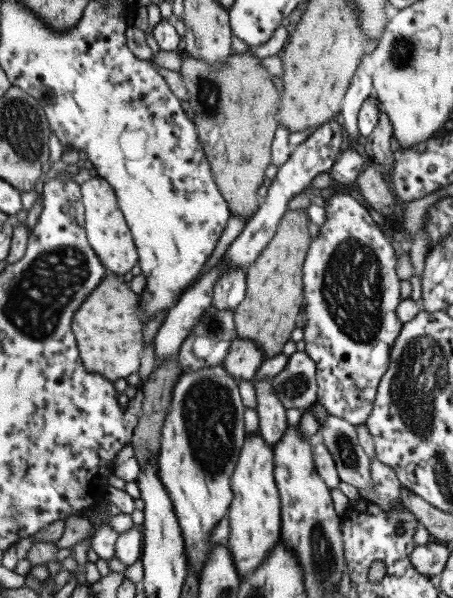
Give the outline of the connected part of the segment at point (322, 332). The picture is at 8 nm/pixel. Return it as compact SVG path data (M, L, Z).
M335 194L330 199L321 203L325 209L326 219L323 226L320 227L320 235L312 239L309 252L304 261L303 283L304 283L304 300L301 305L299 315L305 320L304 341L306 343L305 353L316 363L316 384L318 385L318 401L330 415L346 419L351 425L365 424L371 410L374 406L378 385L382 375L387 371L390 364L390 353L397 336L400 334L403 323L397 317L397 307L401 303L402 297L399 294L400 279L396 274L397 255L393 249L390 240L385 237L383 231L377 223L373 221L369 211L348 194Z

